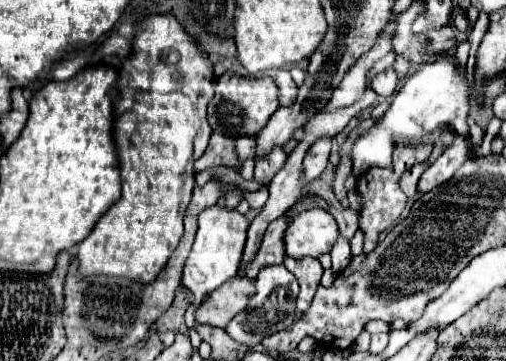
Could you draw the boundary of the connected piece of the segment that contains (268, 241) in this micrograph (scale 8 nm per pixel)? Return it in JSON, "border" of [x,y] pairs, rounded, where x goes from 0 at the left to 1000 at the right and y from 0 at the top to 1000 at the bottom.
{"border":[[[551,601],[547,612],[540,612],[520,662],[516,662],[516,684],[512,695],[504,701],[504,717],[484,740],[484,762],[492,773],[504,773],[512,745],[516,740],[528,740],[528,734],[547,734],[547,729],[559,729],[563,717],[563,701],[559,701],[559,640],[563,640],[563,623],[567,623],[567,601]]]}

